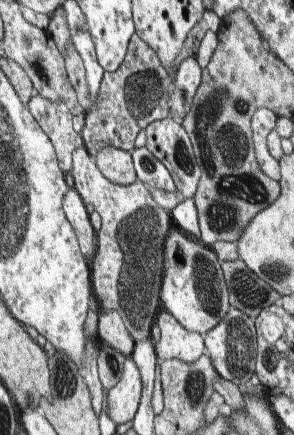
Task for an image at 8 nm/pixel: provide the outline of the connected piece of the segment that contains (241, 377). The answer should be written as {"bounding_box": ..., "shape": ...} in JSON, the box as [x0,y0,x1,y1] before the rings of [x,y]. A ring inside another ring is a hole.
{"bounding_box":[204,307,257,388],"shape":[[[232,307],[228,315],[225,316],[225,320],[221,319],[221,324],[217,324],[217,328],[207,332],[204,336],[204,343],[219,378],[223,377],[240,388],[249,384],[255,374],[257,358],[257,334],[254,320],[251,320],[241,310]]]}

